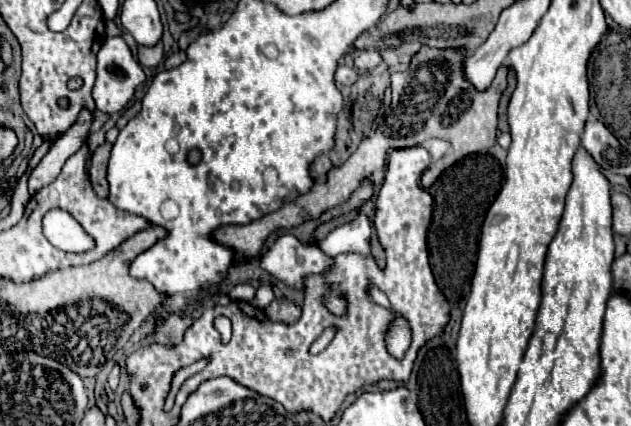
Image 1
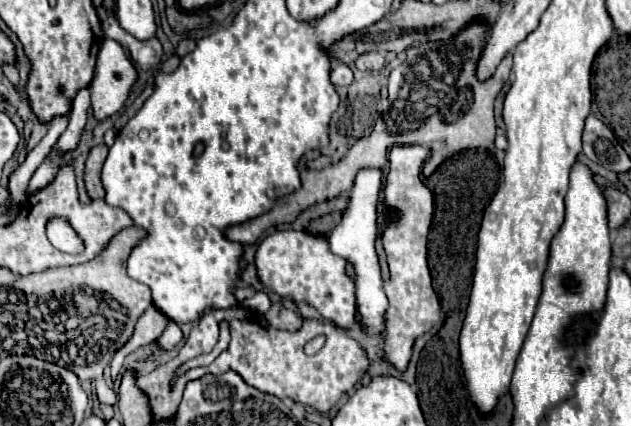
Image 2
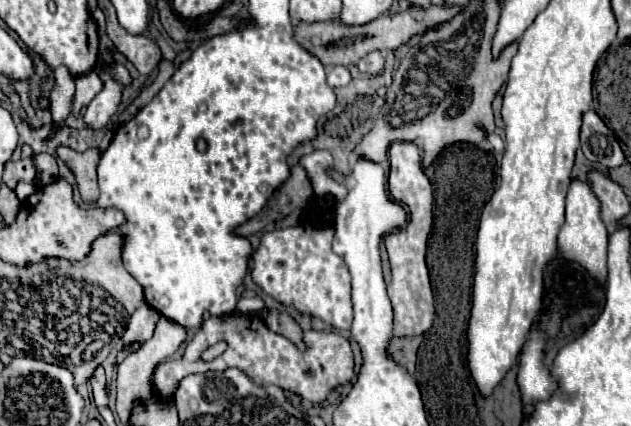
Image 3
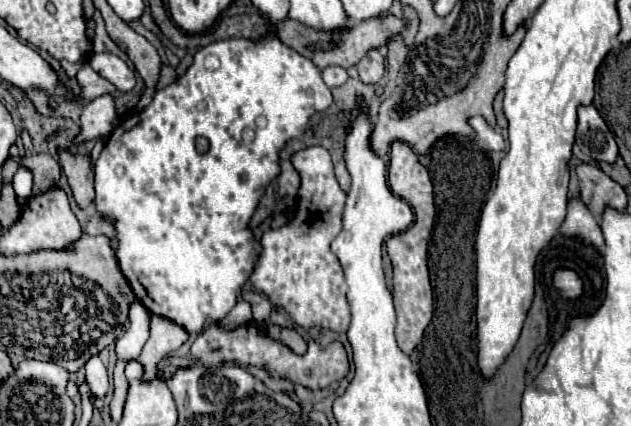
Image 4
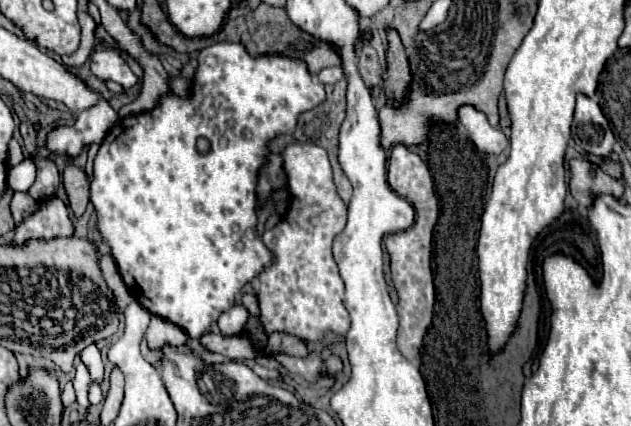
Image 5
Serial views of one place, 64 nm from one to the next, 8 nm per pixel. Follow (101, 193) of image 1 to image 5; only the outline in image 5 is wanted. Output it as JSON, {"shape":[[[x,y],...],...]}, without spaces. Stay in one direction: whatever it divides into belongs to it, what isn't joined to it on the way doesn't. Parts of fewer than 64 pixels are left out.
{"shape":[[[66,166],[66,170],[62,172],[62,182],[64,182],[64,190],[68,196],[72,214],[82,216],[88,204],[88,180],[84,170],[76,166]]]}

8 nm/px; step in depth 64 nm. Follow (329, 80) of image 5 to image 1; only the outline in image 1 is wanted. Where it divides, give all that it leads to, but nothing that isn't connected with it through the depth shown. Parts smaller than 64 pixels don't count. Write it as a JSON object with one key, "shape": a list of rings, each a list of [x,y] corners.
{"shape":[[[340,64],[340,66],[338,66],[338,70],[336,70],[336,74],[334,74],[334,78],[336,78],[336,82],[338,82],[338,84],[350,86],[350,84],[354,84],[354,82],[356,82],[358,74],[356,74],[356,70],[354,70],[354,68],[348,68],[346,64]]]}

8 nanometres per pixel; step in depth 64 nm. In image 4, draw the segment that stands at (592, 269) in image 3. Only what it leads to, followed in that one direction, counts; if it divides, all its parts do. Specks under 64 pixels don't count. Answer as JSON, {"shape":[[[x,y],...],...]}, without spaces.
{"shape":[[[578,198],[568,202],[568,216],[562,224],[562,234],[572,236],[580,242],[592,244],[598,250],[604,248],[604,238],[602,238],[598,220],[588,212],[588,208]]]}

